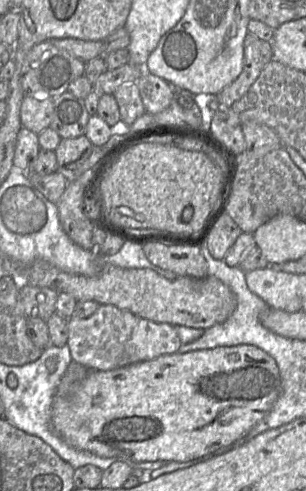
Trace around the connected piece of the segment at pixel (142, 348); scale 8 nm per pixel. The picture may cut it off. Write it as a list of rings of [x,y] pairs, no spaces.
[[[101,304],[87,318],[72,316],[68,319],[67,345],[73,361],[89,369],[107,371],[177,353],[182,342],[171,324],[154,322],[114,305]]]

